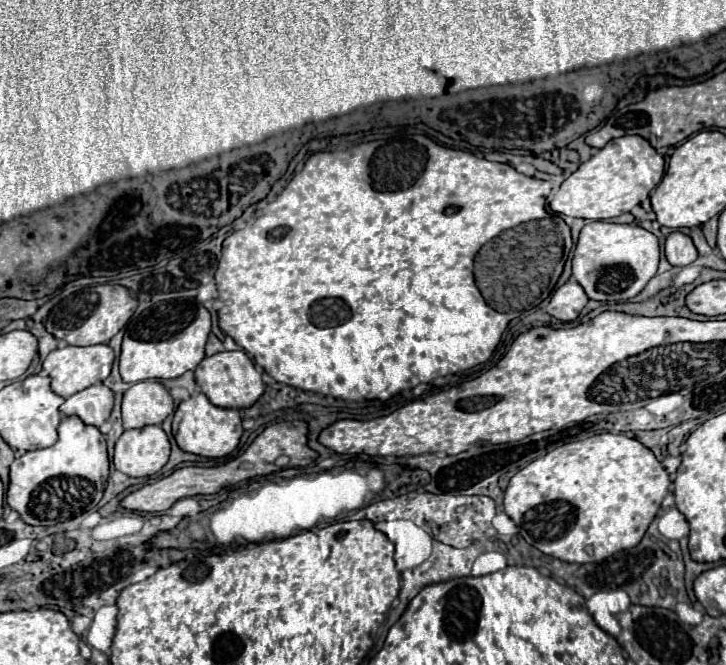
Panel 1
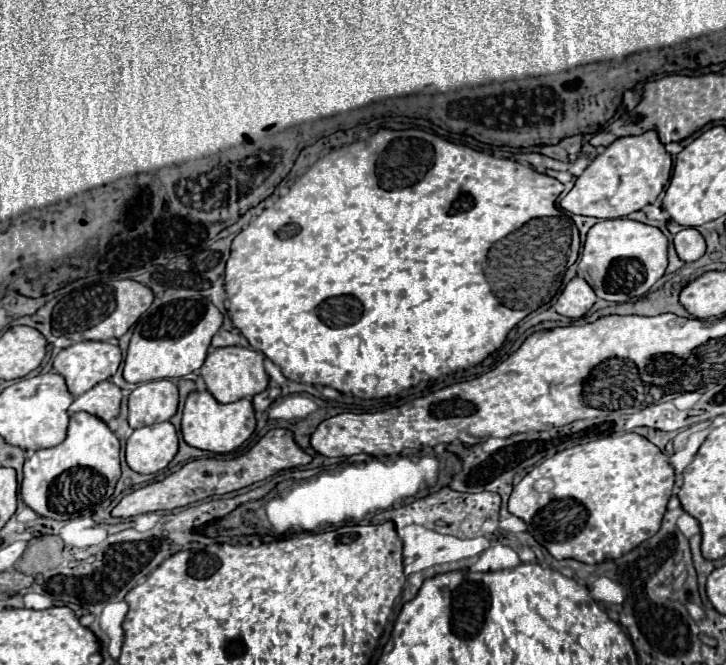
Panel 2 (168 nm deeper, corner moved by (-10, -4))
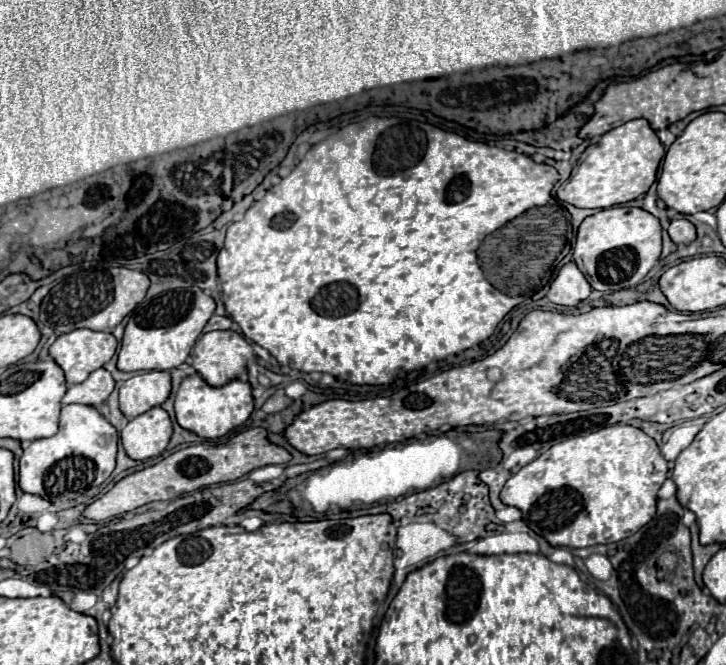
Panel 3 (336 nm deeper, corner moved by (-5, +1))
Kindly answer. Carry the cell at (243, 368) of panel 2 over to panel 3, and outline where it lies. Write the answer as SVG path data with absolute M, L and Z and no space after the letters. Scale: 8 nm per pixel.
M221 330L203 334L193 352L191 366L213 388L241 378L249 360L253 360L253 346L237 332Z

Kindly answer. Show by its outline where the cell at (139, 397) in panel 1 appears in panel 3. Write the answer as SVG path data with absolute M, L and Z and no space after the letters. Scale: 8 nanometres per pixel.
M143 372L129 378L119 388L121 412L131 420L161 406L171 394L171 374L169 372Z

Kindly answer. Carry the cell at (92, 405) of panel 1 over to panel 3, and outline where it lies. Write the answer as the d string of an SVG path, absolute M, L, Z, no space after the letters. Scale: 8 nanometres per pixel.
M99 368L89 374L89 378L81 384L69 386L67 394L63 396L63 404L89 404L99 406L103 404L115 388L115 380L105 368Z

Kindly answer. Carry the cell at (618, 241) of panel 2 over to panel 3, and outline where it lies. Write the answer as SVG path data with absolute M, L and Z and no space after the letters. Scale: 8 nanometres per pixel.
M615 206L585 218L577 232L573 262L581 268L593 290L611 294L637 286L661 254L661 224L641 208Z

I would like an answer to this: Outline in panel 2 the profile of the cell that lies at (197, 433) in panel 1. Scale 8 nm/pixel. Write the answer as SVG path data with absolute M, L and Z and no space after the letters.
M192 391L186 397L182 413L182 437L188 445L210 451L210 453L232 453L238 449L256 427L252 401L240 399L234 403L218 403L208 391Z

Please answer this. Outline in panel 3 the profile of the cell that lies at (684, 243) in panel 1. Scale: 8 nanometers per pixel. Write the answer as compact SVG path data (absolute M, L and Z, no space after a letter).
M679 218L679 220L673 220L671 226L669 226L669 236L671 240L677 244L677 246L687 246L695 240L695 226L687 220L687 218Z

